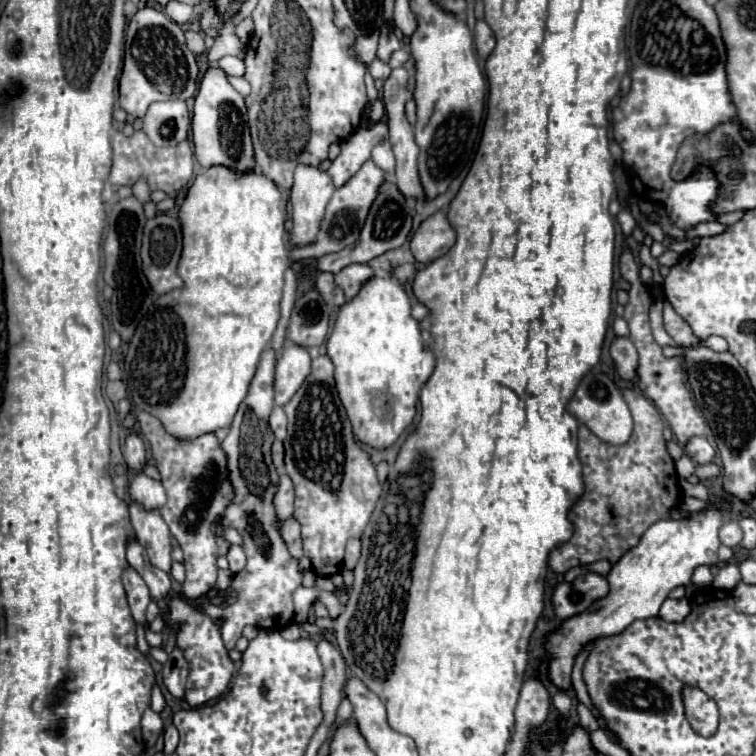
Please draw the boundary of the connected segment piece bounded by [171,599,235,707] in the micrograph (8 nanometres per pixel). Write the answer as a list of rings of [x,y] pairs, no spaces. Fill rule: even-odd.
[[[185,599],[171,601],[171,621],[173,621],[173,625],[181,623],[181,631],[177,635],[177,647],[181,647],[185,651],[185,659],[189,661],[187,703],[191,707],[199,707],[199,705],[205,705],[205,703],[221,697],[229,687],[235,665],[227,655],[227,649],[219,635],[219,625]]]

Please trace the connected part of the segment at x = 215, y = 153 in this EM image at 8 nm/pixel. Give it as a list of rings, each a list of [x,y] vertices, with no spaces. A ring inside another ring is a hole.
[[[209,65],[201,77],[199,91],[195,95],[195,105],[193,105],[191,131],[193,131],[195,157],[201,167],[207,169],[211,165],[227,165],[239,171],[247,171],[255,167],[245,101],[231,87],[231,83],[227,81],[227,73],[221,67]]]

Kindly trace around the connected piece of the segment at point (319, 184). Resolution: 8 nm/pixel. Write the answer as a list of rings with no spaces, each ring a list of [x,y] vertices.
[[[299,163],[295,167],[295,181],[291,187],[291,207],[293,207],[293,245],[307,245],[315,241],[319,225],[323,221],[325,205],[335,191],[333,179],[327,171],[315,165]]]

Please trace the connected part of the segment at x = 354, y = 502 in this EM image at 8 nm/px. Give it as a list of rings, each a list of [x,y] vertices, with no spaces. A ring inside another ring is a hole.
[[[329,355],[313,359],[309,377],[283,409],[289,421],[283,441],[285,471],[295,485],[293,517],[301,523],[305,557],[311,559],[319,577],[329,577],[341,571],[347,541],[363,535],[381,495],[381,483],[371,455],[359,447],[351,431],[351,423],[337,395]]]

